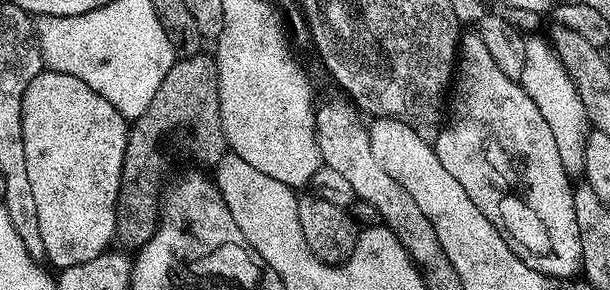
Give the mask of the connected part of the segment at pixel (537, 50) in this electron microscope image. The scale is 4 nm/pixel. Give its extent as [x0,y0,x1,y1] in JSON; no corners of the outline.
[519,38,589,178]

